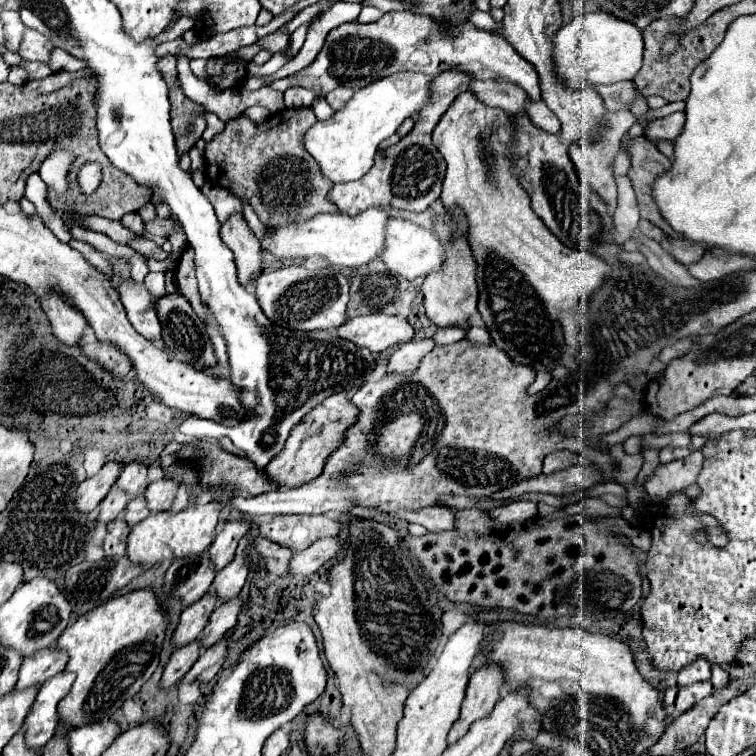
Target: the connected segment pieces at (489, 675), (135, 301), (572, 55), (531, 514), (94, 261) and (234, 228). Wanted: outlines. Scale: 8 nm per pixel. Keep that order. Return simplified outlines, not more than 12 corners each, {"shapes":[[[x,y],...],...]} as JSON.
{"shapes":[[[479,668],[469,684],[447,744],[489,716],[499,700],[503,670]],[[119,280],[119,294],[133,328],[161,340],[153,296],[143,282]],[[593,12],[555,34],[557,78],[573,90],[633,80],[643,36]],[[519,500],[493,508],[491,518],[525,522],[537,516],[537,504]],[[71,240],[69,246],[79,250],[91,266],[105,276],[113,276],[113,266],[103,252],[87,242]],[[241,212],[221,224],[247,286],[261,270],[261,248]]]}

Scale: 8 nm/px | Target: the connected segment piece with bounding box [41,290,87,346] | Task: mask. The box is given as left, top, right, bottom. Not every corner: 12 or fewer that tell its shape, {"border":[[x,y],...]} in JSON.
{"border":[[47,292],[41,308],[55,338],[67,346],[81,342],[87,322],[61,292]]}

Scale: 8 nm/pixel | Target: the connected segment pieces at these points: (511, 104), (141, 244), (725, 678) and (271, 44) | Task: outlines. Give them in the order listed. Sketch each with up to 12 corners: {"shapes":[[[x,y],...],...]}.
{"shapes":[[[471,80],[469,90],[487,106],[525,114],[527,92],[509,82]],[[137,236],[129,246],[145,258],[165,260],[167,252],[145,236]],[[711,664],[711,684],[715,690],[727,688],[729,674]],[[279,28],[259,38],[263,50],[277,54],[289,50],[291,36]]]}

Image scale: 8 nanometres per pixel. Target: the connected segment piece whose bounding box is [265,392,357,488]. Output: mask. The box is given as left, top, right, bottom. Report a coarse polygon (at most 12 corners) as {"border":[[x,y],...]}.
{"border":[[325,398],[267,464],[285,488],[317,478],[341,446],[357,406]]}

